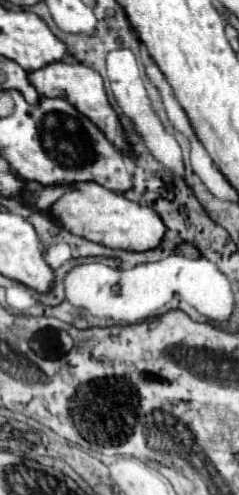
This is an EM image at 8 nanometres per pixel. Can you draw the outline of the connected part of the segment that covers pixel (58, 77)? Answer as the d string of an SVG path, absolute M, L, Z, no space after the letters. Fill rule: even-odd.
M51 62L45 68L27 72L29 82L35 86L35 90L41 96L47 98L63 98L67 102L71 102L81 114L85 114L87 118L91 118L91 122L95 122L99 126L99 130L103 130L103 134L119 148L123 150L123 146L127 146L125 136L123 136L123 128L121 122L115 114L115 110L111 108L107 96L105 96L105 88L103 88L103 80L99 76L99 72L91 70L89 66L83 66L79 62Z

